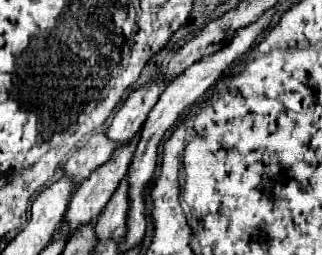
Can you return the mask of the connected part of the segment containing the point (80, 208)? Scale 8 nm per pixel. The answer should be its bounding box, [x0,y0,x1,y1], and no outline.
[64,135,140,233]

